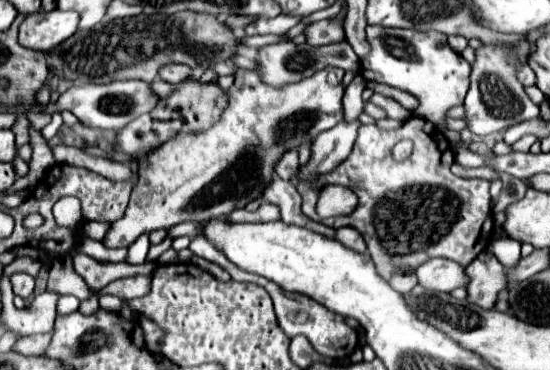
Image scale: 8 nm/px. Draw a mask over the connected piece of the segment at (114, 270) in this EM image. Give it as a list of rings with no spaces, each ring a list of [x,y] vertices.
[[[76,252],[72,256],[72,262],[74,262],[74,270],[83,277],[94,292],[104,288],[112,280],[118,280],[118,278],[124,278],[124,276],[136,276],[140,272],[150,276],[156,270],[154,262],[144,262],[144,264],[118,262],[118,264],[114,264],[114,262],[94,260],[94,258],[90,258],[90,256],[82,254],[82,252]]]

